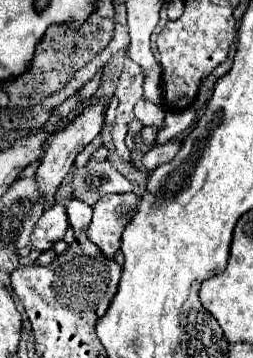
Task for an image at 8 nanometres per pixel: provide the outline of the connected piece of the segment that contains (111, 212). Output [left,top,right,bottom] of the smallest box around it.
[87,193,139,257]

